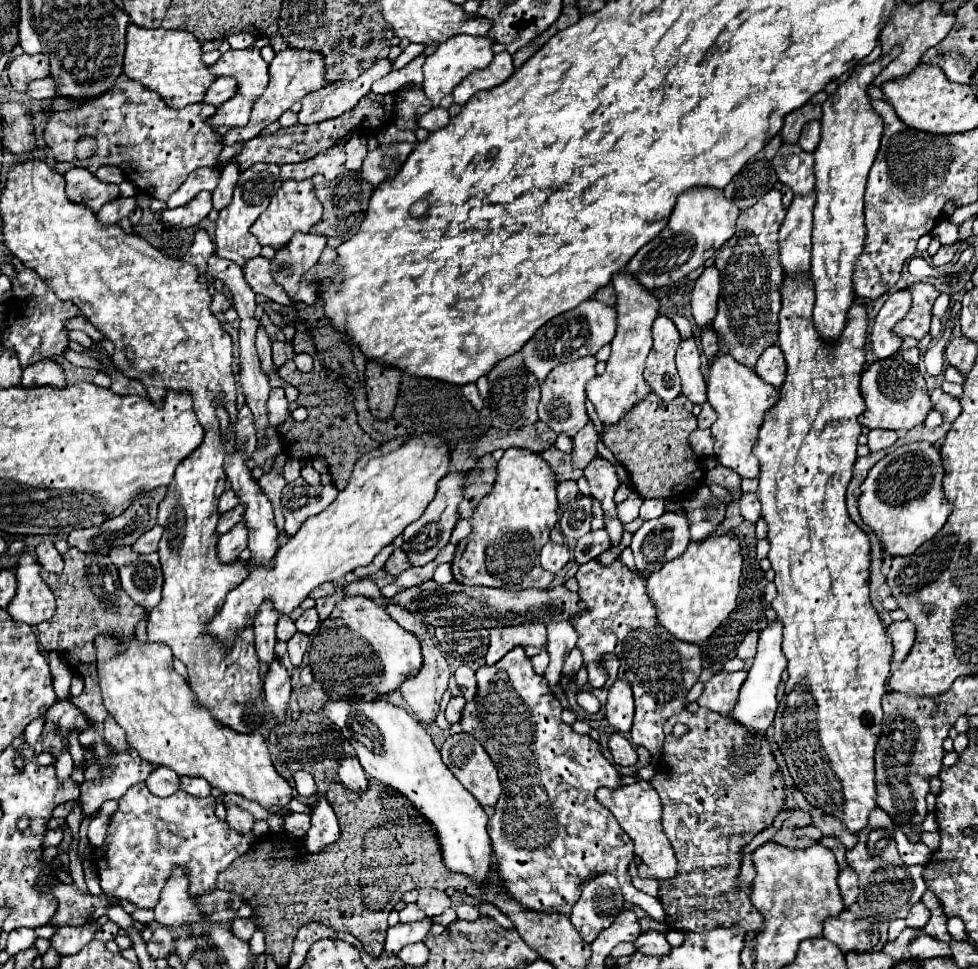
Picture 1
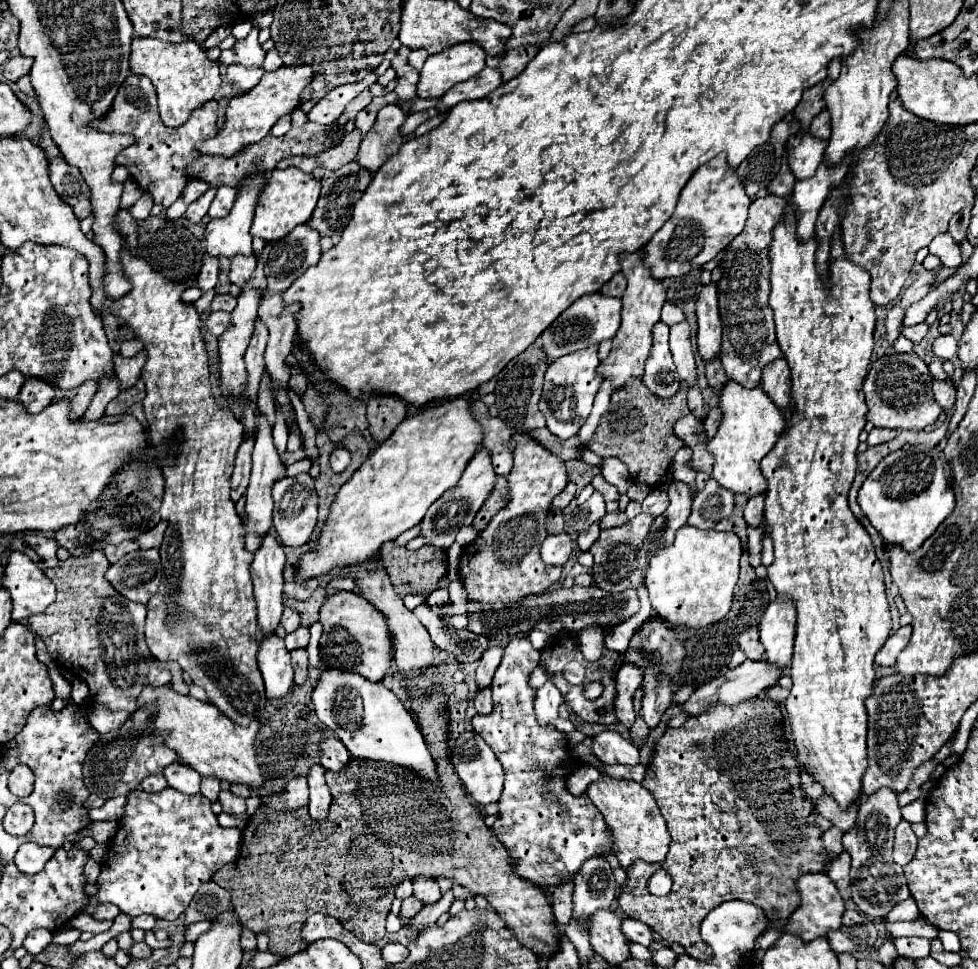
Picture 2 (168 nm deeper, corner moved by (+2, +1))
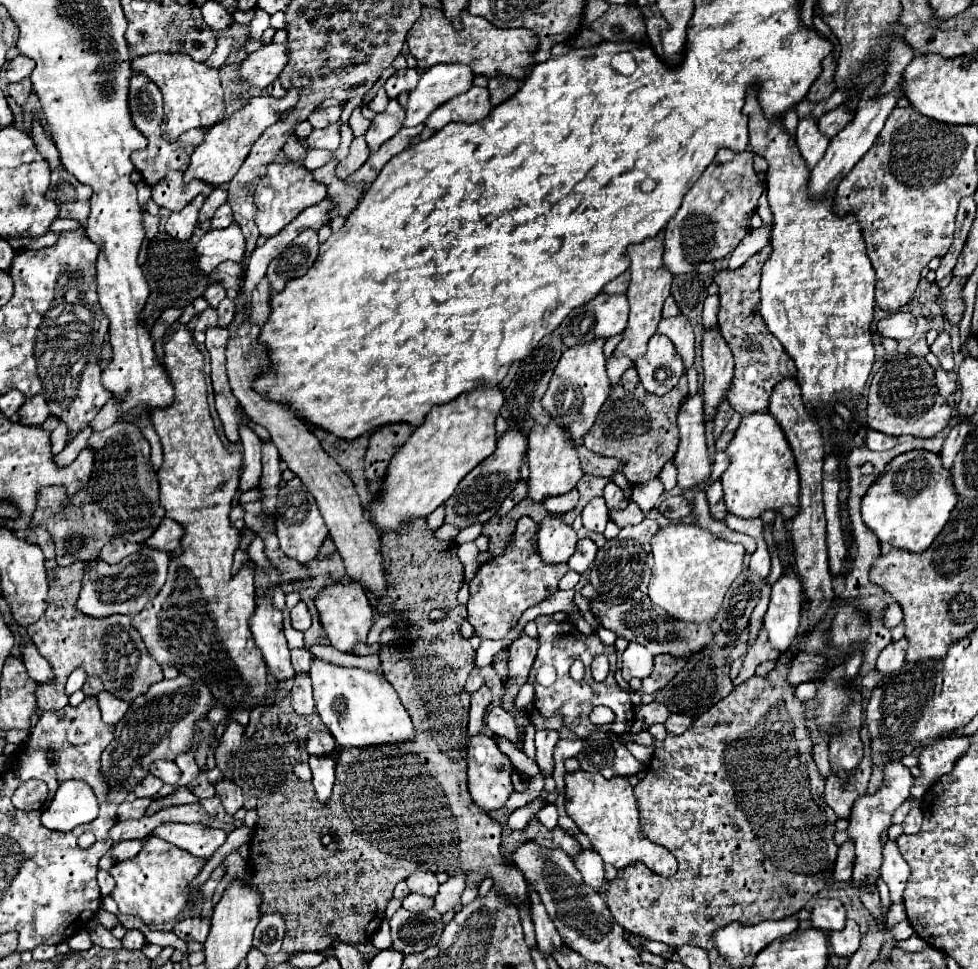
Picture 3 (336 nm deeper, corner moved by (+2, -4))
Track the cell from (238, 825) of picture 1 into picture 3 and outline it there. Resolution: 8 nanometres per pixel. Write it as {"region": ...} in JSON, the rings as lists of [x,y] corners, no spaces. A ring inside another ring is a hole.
{"region":[[[223,779],[215,785],[215,791],[217,791],[217,797],[221,799],[221,803],[229,815],[235,815],[243,807],[243,793],[235,783]]]}

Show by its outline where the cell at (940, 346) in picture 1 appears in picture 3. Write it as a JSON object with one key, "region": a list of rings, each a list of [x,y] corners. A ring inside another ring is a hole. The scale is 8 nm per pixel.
{"region":[[[939,333],[934,343],[931,345],[931,351],[937,355],[937,359],[941,361],[941,367],[945,371],[953,371],[955,363],[953,363],[953,349],[951,349],[951,339],[947,333]]]}

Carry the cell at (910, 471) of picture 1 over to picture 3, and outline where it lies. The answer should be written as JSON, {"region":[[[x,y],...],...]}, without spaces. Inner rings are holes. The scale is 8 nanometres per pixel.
{"region":[[[925,449],[907,451],[893,459],[895,471],[883,473],[861,501],[861,515],[865,525],[879,537],[881,543],[923,553],[941,533],[957,505],[951,473],[941,467],[941,459]]]}

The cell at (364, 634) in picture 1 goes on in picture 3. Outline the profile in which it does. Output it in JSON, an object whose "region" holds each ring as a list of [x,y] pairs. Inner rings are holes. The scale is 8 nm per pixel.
{"region":[[[349,581],[347,585],[331,583],[317,595],[315,605],[319,611],[321,625],[327,633],[327,639],[331,641],[331,645],[335,649],[339,649],[343,653],[351,653],[351,649],[357,643],[367,643],[367,633],[373,627],[373,605],[361,585],[357,585],[353,581]]]}

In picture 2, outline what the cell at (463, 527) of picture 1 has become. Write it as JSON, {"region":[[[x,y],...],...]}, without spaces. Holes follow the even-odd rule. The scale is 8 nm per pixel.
{"region":[[[469,526],[469,528],[461,528],[461,530],[457,532],[457,542],[459,542],[461,546],[469,546],[477,536],[479,536],[479,532],[477,532],[473,526]]]}

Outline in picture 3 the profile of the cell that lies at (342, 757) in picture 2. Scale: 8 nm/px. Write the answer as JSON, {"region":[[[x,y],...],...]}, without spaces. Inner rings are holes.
{"region":[[[311,731],[307,737],[309,755],[333,755],[337,759],[337,743],[329,731]]]}

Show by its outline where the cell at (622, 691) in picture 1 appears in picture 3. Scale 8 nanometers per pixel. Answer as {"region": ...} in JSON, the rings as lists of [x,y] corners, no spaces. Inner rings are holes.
{"region":[[[631,641],[629,647],[623,653],[623,665],[621,665],[621,675],[625,681],[631,681],[633,677],[645,679],[653,671],[653,655],[639,643]]]}

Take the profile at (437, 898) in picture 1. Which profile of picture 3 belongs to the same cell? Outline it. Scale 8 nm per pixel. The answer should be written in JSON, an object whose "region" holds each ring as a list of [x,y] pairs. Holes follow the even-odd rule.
{"region":[[[411,873],[407,879],[407,885],[413,893],[419,893],[419,895],[425,895],[425,897],[435,897],[437,895],[437,877],[433,873]]]}

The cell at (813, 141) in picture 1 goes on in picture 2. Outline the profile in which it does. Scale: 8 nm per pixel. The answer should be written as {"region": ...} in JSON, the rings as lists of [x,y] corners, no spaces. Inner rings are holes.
{"region":[[[823,110],[821,114],[817,114],[809,126],[809,132],[817,138],[823,138],[827,140],[831,136],[831,122],[829,122],[829,112]]]}

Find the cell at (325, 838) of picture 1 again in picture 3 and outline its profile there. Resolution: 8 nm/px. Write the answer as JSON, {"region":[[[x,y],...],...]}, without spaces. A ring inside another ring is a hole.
{"region":[[[309,757],[309,765],[313,771],[313,787],[319,803],[327,803],[333,791],[335,781],[335,759],[333,757]]]}

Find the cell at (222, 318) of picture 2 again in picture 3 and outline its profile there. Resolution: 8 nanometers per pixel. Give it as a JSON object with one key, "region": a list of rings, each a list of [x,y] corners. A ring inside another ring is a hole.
{"region":[[[207,307],[207,309],[199,315],[199,319],[197,319],[197,323],[195,323],[193,337],[195,337],[197,343],[205,343],[205,331],[207,331],[207,327],[217,327],[217,311],[215,311],[213,307]]]}

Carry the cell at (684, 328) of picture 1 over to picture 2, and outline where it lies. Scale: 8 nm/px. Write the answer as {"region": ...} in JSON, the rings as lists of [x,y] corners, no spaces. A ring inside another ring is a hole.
{"region":[[[665,302],[663,310],[661,310],[661,322],[665,322],[667,326],[671,326],[671,324],[675,324],[675,322],[681,322],[681,320],[685,320],[685,314],[683,314],[683,310],[681,310],[681,308],[677,308],[675,304],[669,304],[669,302]]]}

